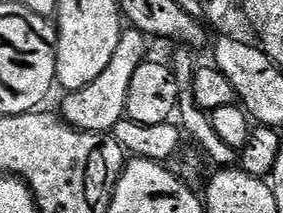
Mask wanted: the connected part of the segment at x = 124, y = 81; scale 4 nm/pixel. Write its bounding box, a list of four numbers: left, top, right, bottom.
[58,27,181,164]

